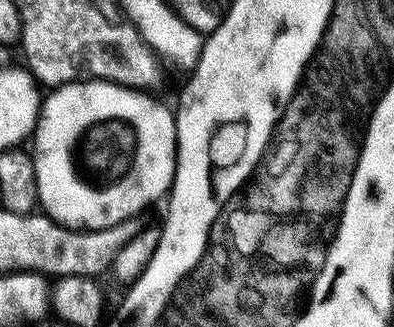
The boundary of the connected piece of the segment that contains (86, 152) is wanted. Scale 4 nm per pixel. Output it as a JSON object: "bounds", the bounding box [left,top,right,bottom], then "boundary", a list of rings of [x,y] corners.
{"bounds":[32,80,178,230],"boundary":[[[79,80],[68,82],[49,91],[50,94],[41,99],[38,112],[38,125],[34,127],[32,143],[32,157],[36,168],[36,180],[38,181],[38,201],[47,218],[54,219],[61,226],[69,230],[103,230],[112,228],[129,218],[138,218],[141,210],[146,210],[157,198],[165,199],[174,185],[174,170],[178,167],[178,124],[176,114],[162,102],[150,98],[149,93],[135,90],[128,86],[118,86],[115,82],[103,82],[101,80]]]}

